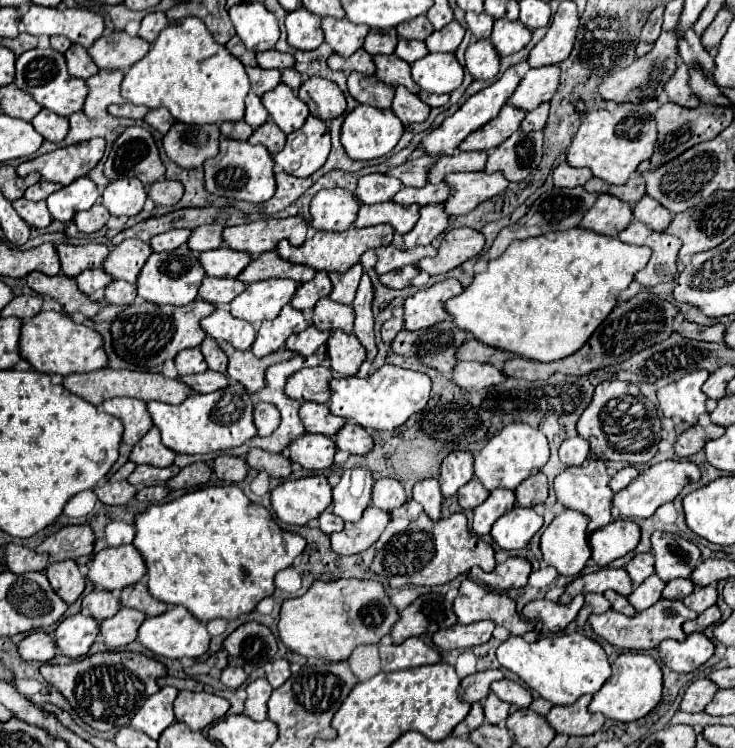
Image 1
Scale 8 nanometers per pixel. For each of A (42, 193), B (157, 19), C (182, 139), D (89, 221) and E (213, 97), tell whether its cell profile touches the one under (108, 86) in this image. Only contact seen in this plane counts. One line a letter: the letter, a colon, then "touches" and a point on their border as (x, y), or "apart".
A: apart
B: apart
C: apart
D: apart
E: touches (120, 88)

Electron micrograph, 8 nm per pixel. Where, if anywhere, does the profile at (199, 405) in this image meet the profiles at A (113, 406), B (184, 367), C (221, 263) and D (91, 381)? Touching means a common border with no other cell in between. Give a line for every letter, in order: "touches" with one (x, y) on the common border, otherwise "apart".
A: touches (149, 414)
B: apart
C: apart
D: touches (169, 403)

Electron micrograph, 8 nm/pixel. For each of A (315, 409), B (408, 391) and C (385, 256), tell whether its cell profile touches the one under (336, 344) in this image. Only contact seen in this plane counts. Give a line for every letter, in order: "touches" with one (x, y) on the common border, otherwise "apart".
A: apart
B: touches (343, 376)
C: apart

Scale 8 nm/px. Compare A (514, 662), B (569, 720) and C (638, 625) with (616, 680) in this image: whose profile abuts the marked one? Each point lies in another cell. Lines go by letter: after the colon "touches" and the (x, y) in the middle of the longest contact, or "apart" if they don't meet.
A: touches (605, 680)
B: touches (596, 712)
C: touches (633, 650)

